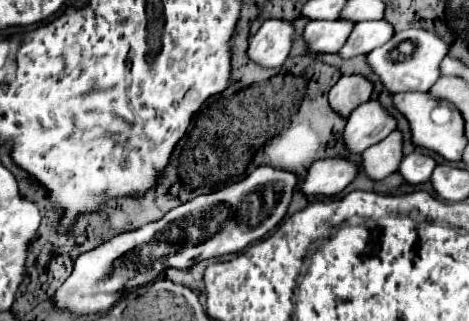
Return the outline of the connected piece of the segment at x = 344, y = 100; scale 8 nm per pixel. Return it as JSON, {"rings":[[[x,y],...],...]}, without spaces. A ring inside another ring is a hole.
{"rings":[[[362,74],[342,76],[330,90],[328,102],[336,114],[348,116],[356,106],[372,98],[372,92],[374,92],[374,84],[366,76]]]}

